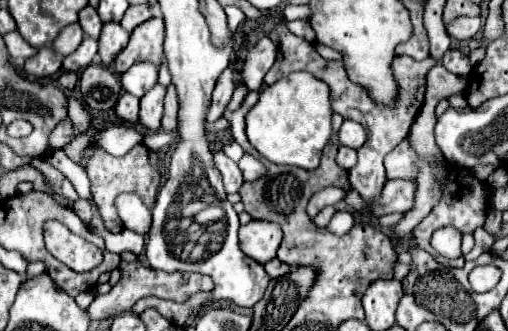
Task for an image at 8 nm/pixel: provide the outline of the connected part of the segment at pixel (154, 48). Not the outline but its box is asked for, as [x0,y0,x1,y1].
[116,18,164,74]

